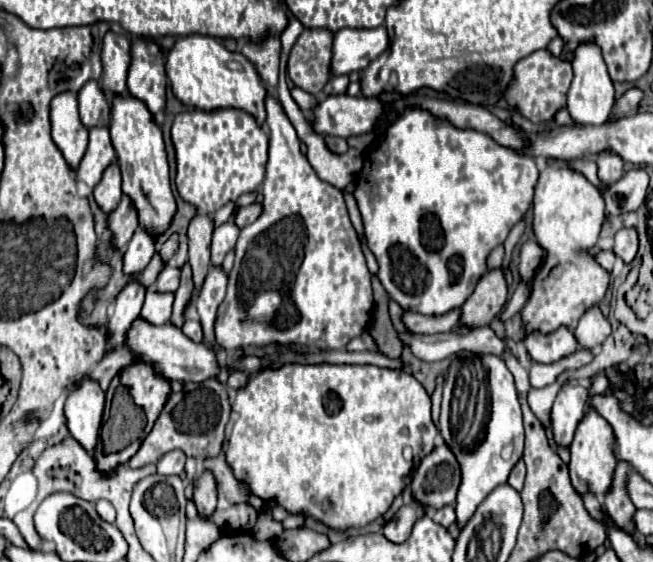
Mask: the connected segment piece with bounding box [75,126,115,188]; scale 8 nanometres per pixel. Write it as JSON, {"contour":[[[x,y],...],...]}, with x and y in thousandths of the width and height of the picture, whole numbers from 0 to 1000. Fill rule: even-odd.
{"contour":[[[139,228],[136,231],[136,260],[133,270],[121,292],[121,299],[115,302],[118,317],[127,320],[133,331],[145,335],[161,306],[164,295],[170,295],[176,288],[176,267],[170,260],[170,246],[167,246],[167,228]]]}

